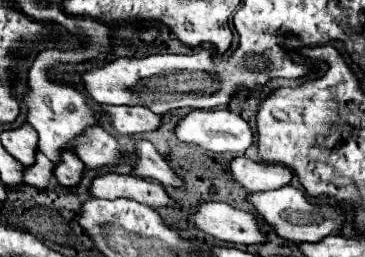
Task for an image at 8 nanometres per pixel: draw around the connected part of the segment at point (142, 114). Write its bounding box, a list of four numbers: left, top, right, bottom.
[100,105,160,135]

